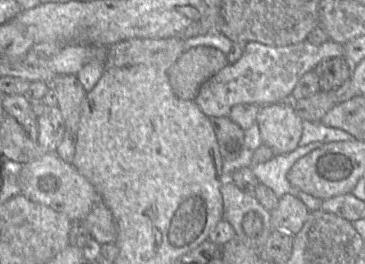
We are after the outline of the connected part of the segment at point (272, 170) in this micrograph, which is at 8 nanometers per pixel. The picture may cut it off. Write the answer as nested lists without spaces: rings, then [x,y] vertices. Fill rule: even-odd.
[[[313,142],[306,146],[299,146],[292,152],[275,155],[269,161],[252,166],[252,173],[259,183],[270,188],[278,199],[285,194],[297,197],[298,190],[294,189],[287,180],[287,173],[297,160],[322,145],[323,143]]]

